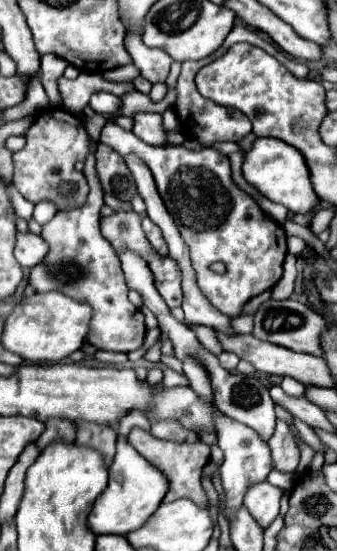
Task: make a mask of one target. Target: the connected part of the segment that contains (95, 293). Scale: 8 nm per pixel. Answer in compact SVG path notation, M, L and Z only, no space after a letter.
M92 146L90 156L84 162L84 176L90 186L88 200L82 208L72 208L66 212L56 212L56 216L42 226L42 238L48 242L50 252L42 264L36 264L30 270L28 282L34 292L64 292L66 296L86 302L92 306L92 320L88 330L88 342L98 350L112 350L112 352L132 352L142 346L146 336L144 314L128 300L128 286L124 280L124 272L120 266L120 258L116 256L110 242L100 234L100 208L104 206L102 200L102 186L96 176L94 168L94 150Z

